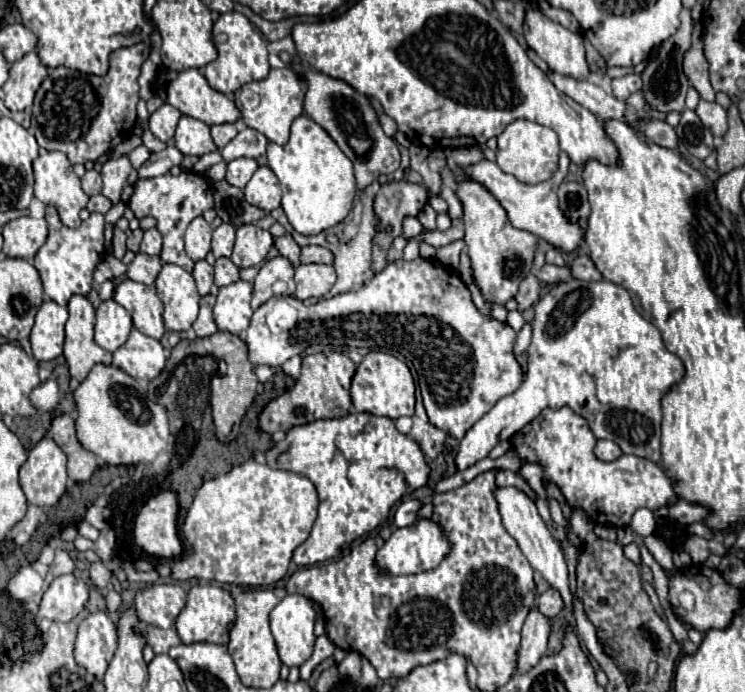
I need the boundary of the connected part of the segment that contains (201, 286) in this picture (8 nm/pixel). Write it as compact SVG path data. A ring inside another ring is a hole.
M204 259L194 263L194 271L192 271L194 279L196 279L196 287L200 295L208 295L212 291L214 285L214 269L210 263L206 263Z

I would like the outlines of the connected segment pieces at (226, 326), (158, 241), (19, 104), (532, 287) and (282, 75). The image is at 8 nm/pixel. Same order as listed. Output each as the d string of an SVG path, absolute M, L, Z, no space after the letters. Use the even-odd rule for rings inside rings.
M236 281L232 285L218 289L218 299L214 305L214 321L220 331L240 335L248 329L252 317L252 283Z
M156 227L146 229L142 245L140 245L140 251L148 253L148 255L160 255L160 249L162 249L162 235L160 235L160 231Z
M36 51L26 53L10 67L10 77L2 85L4 105L10 111L24 111L26 107L32 107L34 93L38 91L46 75L46 67L40 63Z
M530 273L530 275L526 275L526 279L520 283L520 287L518 287L518 293L516 293L516 301L518 301L518 309L520 311L524 311L524 309L528 309L534 301L538 301L540 299L540 281L538 281L538 277L534 275L534 273Z
M284 67L284 69L272 69L266 79L242 85L234 93L234 101L236 101L238 111L242 113L242 121L248 127L264 133L268 137L268 141L284 145L288 141L288 137L290 137L290 125L292 125L292 121L298 115L302 115L304 87L302 87L302 81L298 79L298 75L292 69L288 69L288 67Z

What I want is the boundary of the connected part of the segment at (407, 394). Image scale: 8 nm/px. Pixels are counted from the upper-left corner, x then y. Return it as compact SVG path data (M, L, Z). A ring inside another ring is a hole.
M370 351L362 359L362 363L358 365L352 377L352 403L356 411L364 411L372 415L384 415L390 419L398 419L402 415L412 417L414 415L414 379L408 365L388 353Z

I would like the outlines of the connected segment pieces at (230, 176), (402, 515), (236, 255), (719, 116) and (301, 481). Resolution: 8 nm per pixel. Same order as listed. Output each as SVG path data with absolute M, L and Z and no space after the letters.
M234 159L228 163L228 173L226 173L226 181L234 187L244 189L246 183L250 181L250 177L254 175L254 171L258 169L258 163L254 159Z
M408 499L402 501L394 513L394 527L408 527L416 523L416 513L420 509L420 501L416 499Z
M242 225L236 229L232 263L236 267L254 267L260 265L272 247L270 231L264 231L256 225Z
M700 101L696 113L702 119L702 123L714 133L714 137L722 137L726 133L726 129L728 129L728 125L726 125L726 111L718 103Z
M258 453L232 471L204 481L196 491L182 525L188 555L184 561L172 563L170 577L250 587L272 585L286 575L292 551L310 535L316 509L318 495L310 479L292 471L270 469L265 454Z

